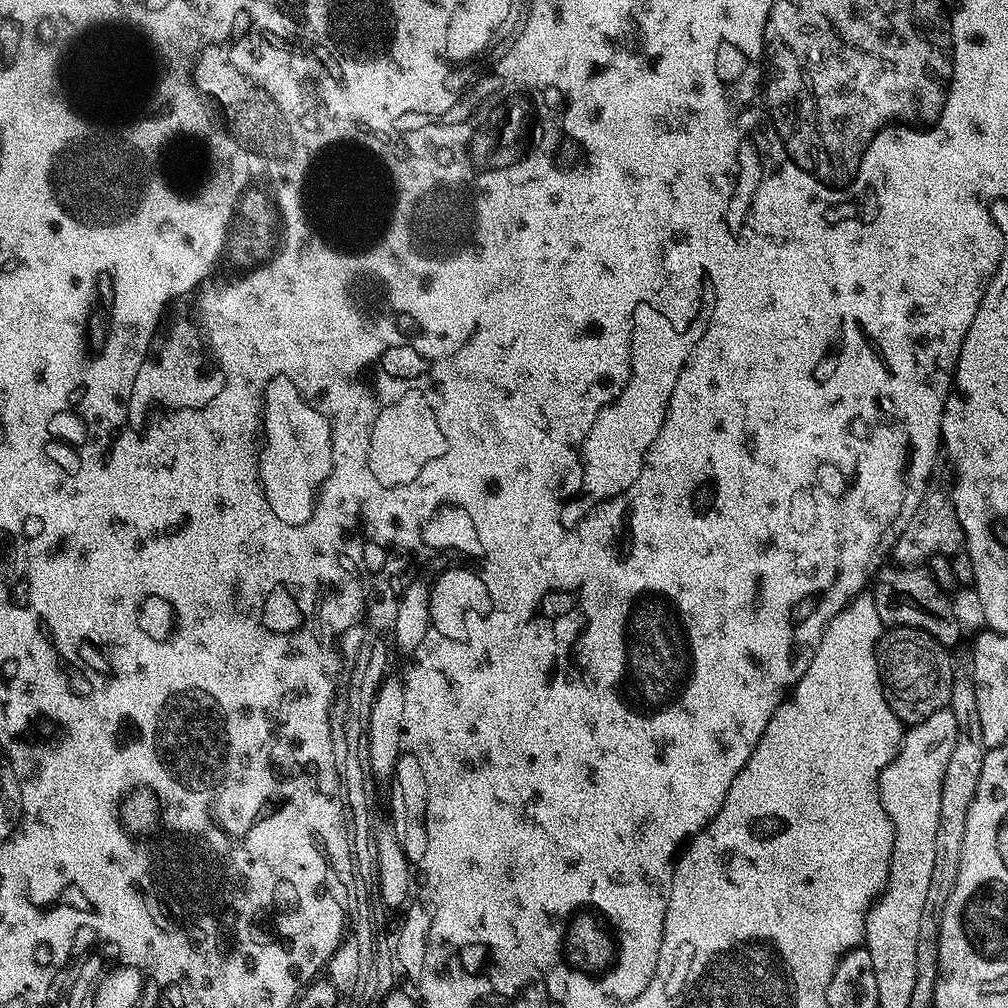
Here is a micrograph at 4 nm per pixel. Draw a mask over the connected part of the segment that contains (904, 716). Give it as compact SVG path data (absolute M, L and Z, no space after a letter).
M893 627L881 635L876 645L876 662L894 714L911 726L949 707L952 698L952 656L945 645L919 628Z

